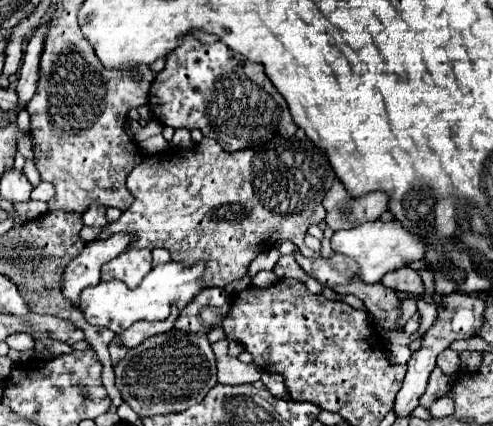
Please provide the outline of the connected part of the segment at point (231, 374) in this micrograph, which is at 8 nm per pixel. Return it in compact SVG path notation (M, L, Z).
M228 339L212 343L212 349L216 351L216 361L218 361L218 383L254 383L260 379L262 369L254 363L242 363L238 359L228 357Z

